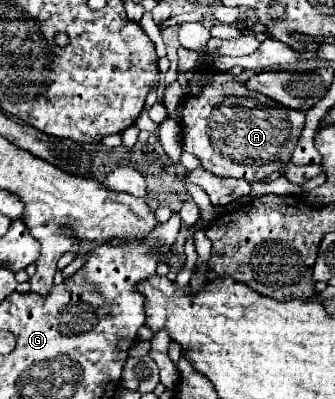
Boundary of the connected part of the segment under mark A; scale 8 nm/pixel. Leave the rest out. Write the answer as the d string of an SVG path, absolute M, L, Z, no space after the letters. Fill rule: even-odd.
M222 72L212 76L216 78L212 84L184 102L180 122L184 152L198 156L208 172L226 178L256 182L282 170L292 158L304 128L304 114L300 110L284 108L260 92L248 90L244 84L236 82L236 76Z

